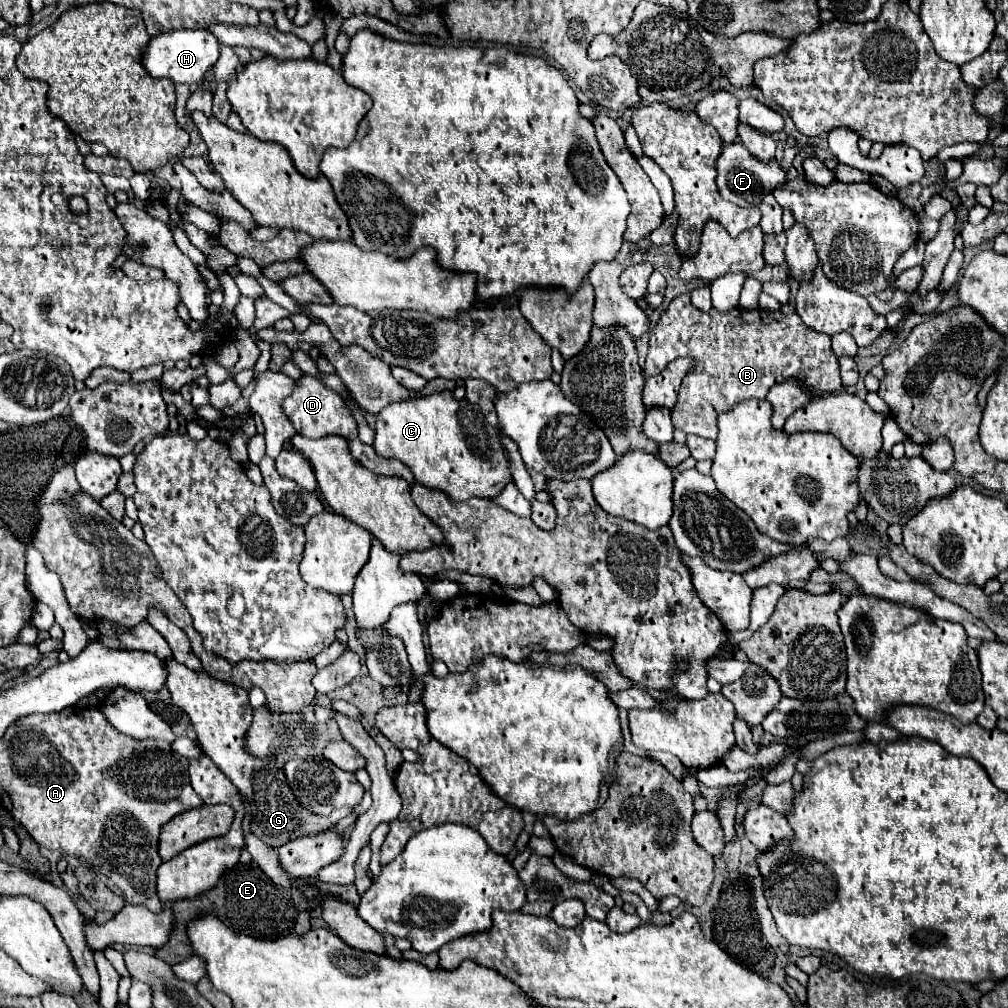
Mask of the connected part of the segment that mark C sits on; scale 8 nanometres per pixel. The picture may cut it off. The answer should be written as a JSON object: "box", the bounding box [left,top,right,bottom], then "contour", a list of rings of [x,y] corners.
{"box":[373,391,513,501],"contour":[[[439,391],[429,397],[407,399],[385,407],[377,413],[373,447],[379,457],[399,459],[407,465],[419,485],[443,491],[453,501],[471,497],[493,501],[505,485],[513,481],[509,471],[511,457],[501,445],[499,431],[485,421],[479,405],[465,399],[457,401],[451,391]]]}

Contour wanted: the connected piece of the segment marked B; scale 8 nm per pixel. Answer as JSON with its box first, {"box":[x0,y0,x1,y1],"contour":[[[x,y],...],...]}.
{"box":[643,293,841,439],"contour":[[[683,293],[675,297],[669,307],[663,311],[657,325],[651,329],[649,335],[649,353],[645,359],[643,375],[651,377],[661,373],[671,361],[677,357],[689,357],[691,359],[691,371],[685,375],[679,391],[679,399],[675,409],[671,411],[673,427],[685,431],[687,435],[699,435],[705,439],[717,437],[717,417],[719,413],[731,411],[737,403],[747,399],[765,399],[767,391],[783,383],[787,379],[797,379],[801,387],[813,391],[813,397],[825,391],[837,391],[841,387],[839,377],[839,361],[831,351],[831,337],[825,333],[815,333],[813,329],[807,329],[803,321],[799,321],[797,313],[783,315],[781,311],[765,311],[765,309],[731,309],[727,313],[721,313],[717,309],[711,309],[709,313],[693,307],[689,293]]]}

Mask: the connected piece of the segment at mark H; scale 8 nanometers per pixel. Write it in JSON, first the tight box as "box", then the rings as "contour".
{"box":[143,29,219,85],"contour":[[[175,29],[171,33],[151,37],[147,51],[143,51],[143,67],[149,71],[151,77],[171,79],[173,83],[185,83],[185,85],[199,85],[217,59],[219,59],[219,43],[205,29]]]}

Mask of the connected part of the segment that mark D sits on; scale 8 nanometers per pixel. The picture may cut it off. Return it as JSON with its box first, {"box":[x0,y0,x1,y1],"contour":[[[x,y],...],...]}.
{"box":[283,375,357,439],"contour":[[[301,375],[295,381],[293,393],[287,397],[287,401],[283,401],[283,413],[293,423],[295,431],[305,437],[327,437],[327,435],[339,435],[345,439],[357,437],[357,421],[353,419],[351,411],[339,397],[339,393],[329,389],[323,381],[319,381],[319,377],[313,375]]]}

